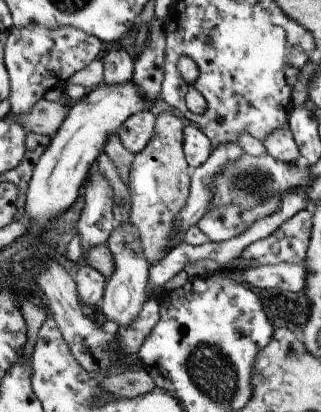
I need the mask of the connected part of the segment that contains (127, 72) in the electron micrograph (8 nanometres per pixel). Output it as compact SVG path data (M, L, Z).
M120 45L109 46L101 58L105 72L104 85L122 85L133 81L134 60Z

